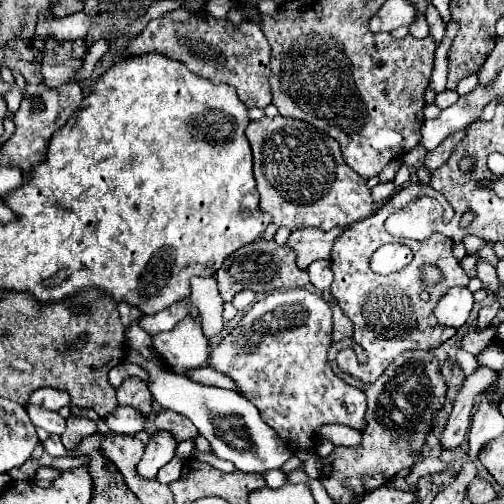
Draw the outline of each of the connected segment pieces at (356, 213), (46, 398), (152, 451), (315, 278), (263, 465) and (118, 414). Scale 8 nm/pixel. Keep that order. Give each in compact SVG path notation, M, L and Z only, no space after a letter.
M281 115L251 121L245 133L253 149L255 181L261 195L259 207L273 217L277 227L289 227L291 231L319 227L329 231L333 227L349 227L373 213L367 179L343 161L339 143L327 133Z
M43 387L43 389L37 389L31 397L29 397L29 403L35 403L35 405L43 405L51 411L59 411L61 407L69 405L69 393L65 391L59 391L59 389L53 389L53 387Z
M155 431L147 443L145 455L137 465L137 473L145 479L155 479L157 471L175 457L179 441L169 431Z
M315 261L307 267L307 273L311 277L311 283L319 291L329 291L333 283L333 271L331 271L331 261Z
M133 349L127 351L125 359L147 371L149 391L163 409L173 409L191 419L193 425L199 429L199 433L209 439L213 453L221 459L231 461L239 471L265 473L269 469L281 469L283 463L289 457L293 457L293 449L283 439L277 437L277 433L261 419L257 407L243 395L197 383L187 375L177 375L171 369L165 369L163 365L145 359L141 353Z
M119 405L107 419L105 419L105 425L109 431L113 433L125 433L125 435L135 435L139 431L145 429L145 421L147 417L133 409L133 407L123 407Z

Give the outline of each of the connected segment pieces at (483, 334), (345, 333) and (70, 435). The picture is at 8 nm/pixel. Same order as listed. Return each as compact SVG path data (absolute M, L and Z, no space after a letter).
M493 325L485 327L485 329L471 329L471 331L463 337L461 347L463 347L465 351L473 353L473 355L479 355L489 343L495 341L495 331L497 331L497 329L495 329Z
M331 301L331 311L333 311L333 341L341 341L347 337L353 337L353 323L349 321L349 317L341 311L341 307Z
M71 415L71 417L67 419L67 429L65 429L65 433L61 435L61 439L63 439L63 445L65 445L67 449L75 449L75 447L81 443L81 439L85 437L85 433L95 433L95 431L97 431L95 421L91 421L89 417Z

